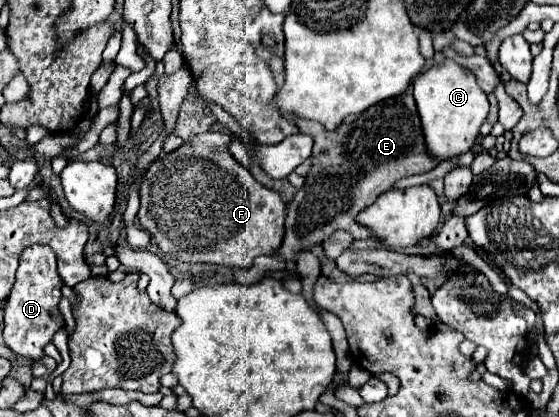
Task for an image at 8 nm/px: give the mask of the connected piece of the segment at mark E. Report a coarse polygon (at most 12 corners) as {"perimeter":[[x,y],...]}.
{"perimeter":[[412,93],[314,137],[278,253],[336,229],[396,181],[432,171]]}

